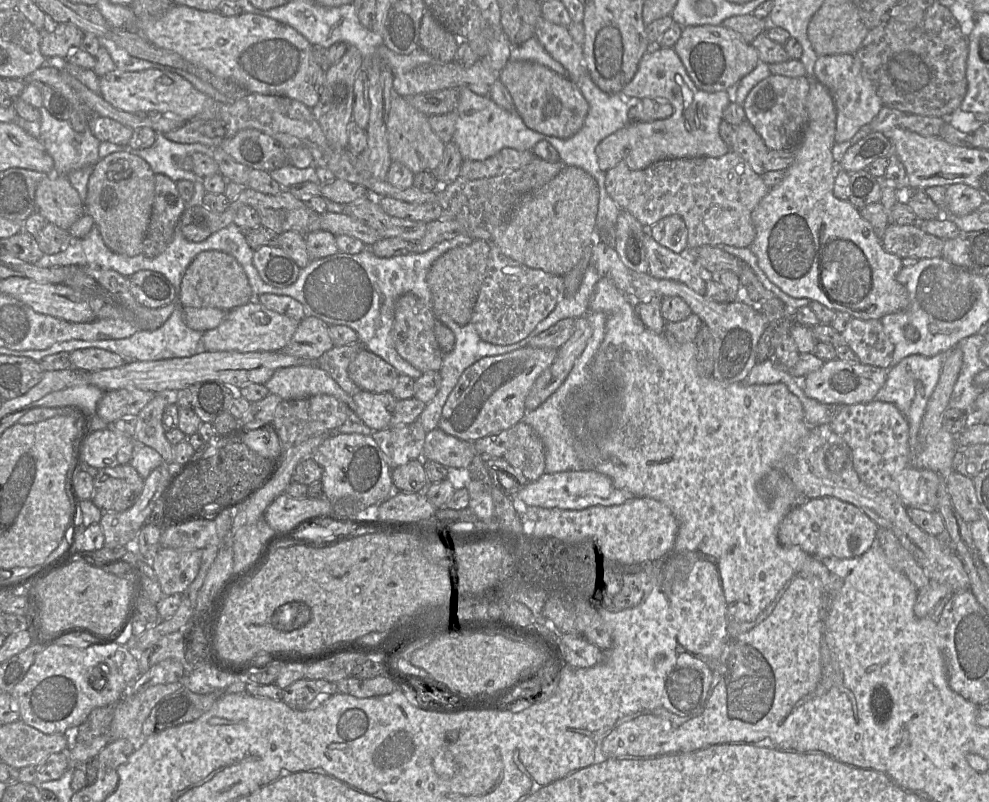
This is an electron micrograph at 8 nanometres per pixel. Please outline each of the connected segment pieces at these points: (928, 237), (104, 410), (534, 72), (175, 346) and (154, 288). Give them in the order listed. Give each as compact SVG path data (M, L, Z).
M889 224L882 239L884 249L901 259L916 258L929 259L942 256L945 240L923 231L919 226Z
M118 389L104 392L97 405L96 414L112 425L124 416L138 415L155 395L153 391L140 389Z
M508 60L500 71L499 79L509 91L516 112L529 129L567 139L582 128L589 105L578 85L568 77L532 61Z
M177 303L177 306L169 319L159 328L155 330L138 330L132 336L122 339L108 340L67 340L53 344L44 350L13 350L13 356L29 357L35 361L41 360L43 357L58 352L71 353L74 350L82 348L100 348L120 355L125 363L133 361L155 361L162 359L191 357L197 353L204 352L203 346L204 332L189 328L184 322L183 306Z
M141 270L130 277L130 291L141 305L159 308L178 302L178 294L173 284L162 274Z

